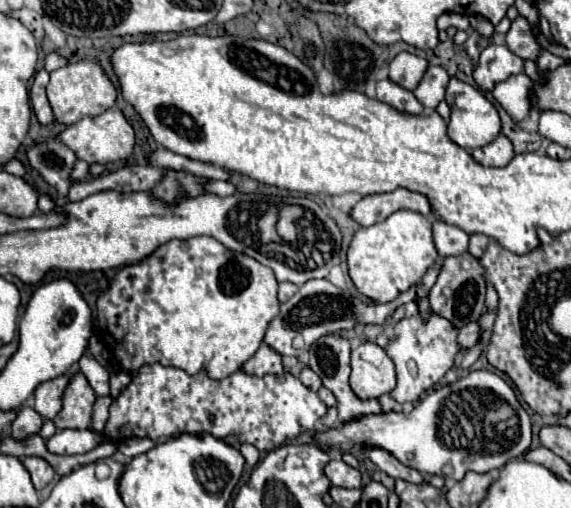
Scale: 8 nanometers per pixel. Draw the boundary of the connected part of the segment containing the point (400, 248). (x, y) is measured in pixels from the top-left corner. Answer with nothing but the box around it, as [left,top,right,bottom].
[347,211,437,303]

